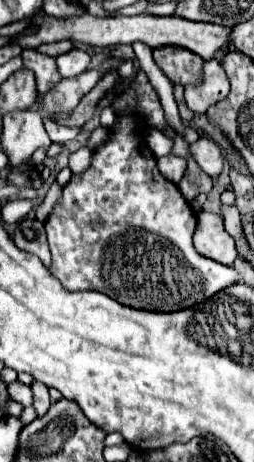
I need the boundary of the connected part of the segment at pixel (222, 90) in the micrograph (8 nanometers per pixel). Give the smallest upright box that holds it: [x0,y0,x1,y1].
[185,58,229,112]

